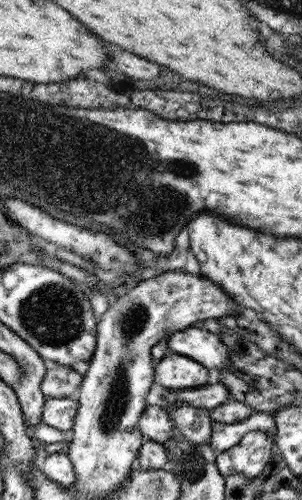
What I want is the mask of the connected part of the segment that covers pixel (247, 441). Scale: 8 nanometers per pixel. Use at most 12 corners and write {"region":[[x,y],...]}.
{"region":[[250,431],[221,451],[216,466],[225,478],[254,481],[270,462],[274,439]]}

